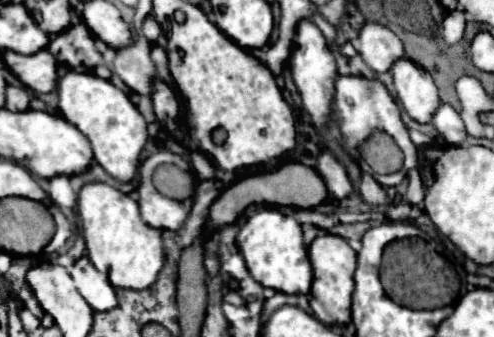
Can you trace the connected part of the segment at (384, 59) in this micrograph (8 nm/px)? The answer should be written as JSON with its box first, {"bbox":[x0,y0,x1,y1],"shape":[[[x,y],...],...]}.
{"bbox":[359,21,405,73],"shape":[[[365,21],[363,27],[359,29],[359,53],[363,61],[375,71],[375,73],[385,73],[391,69],[391,65],[399,59],[405,57],[403,53],[403,43],[401,39],[385,25],[377,21]]]}

